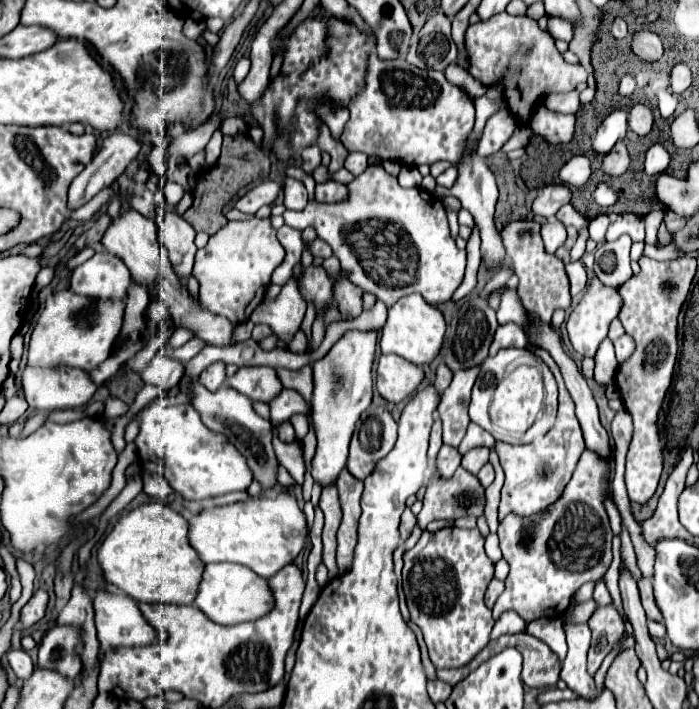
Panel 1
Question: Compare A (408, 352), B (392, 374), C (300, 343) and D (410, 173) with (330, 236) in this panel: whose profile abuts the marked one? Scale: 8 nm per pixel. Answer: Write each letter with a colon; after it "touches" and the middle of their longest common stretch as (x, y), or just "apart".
A: touches (418, 294)
B: apart
C: apart
D: touches (403, 186)

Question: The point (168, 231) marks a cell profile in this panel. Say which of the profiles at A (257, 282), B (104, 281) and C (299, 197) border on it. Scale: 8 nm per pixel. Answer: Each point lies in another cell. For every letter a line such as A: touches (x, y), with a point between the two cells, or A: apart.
A: touches (194, 262)
B: apart
C: apart

